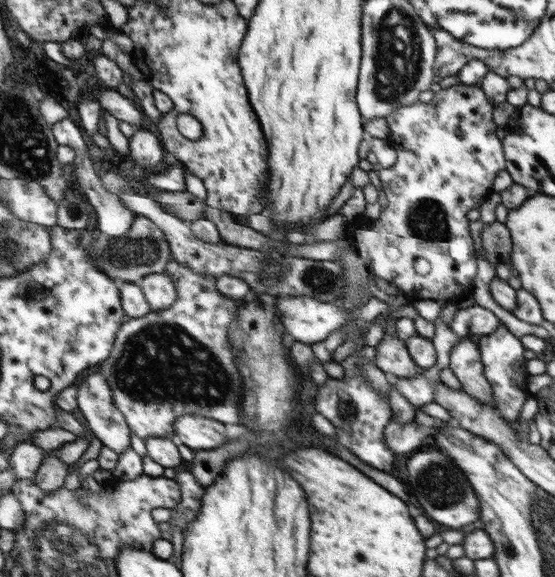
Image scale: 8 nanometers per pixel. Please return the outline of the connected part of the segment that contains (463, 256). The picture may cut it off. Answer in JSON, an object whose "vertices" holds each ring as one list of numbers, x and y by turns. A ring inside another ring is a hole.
{"vertices":[[457,83,449,88,441,88,441,90,435,92,433,98,428,103,412,103,408,106,399,107,399,109,396,109,393,113,385,117,391,130,387,143,391,148,396,149,397,159,391,167,377,171,374,177,377,181,380,181,381,187,385,192,387,207,381,210,379,217,377,217,370,227,365,227,365,229,359,228,359,223,356,223,356,220,353,221,345,232,345,239,349,242,349,246,356,250,356,253,361,258,361,262,368,269,370,275,375,275,375,277,397,287,399,293,402,293,410,303,416,300,441,300,441,295,443,297,454,295,458,298,463,292,463,289,467,289,467,287,471,288,471,283,473,283,473,279,477,275,475,245,473,245,473,239,469,235,467,211,471,211,473,207,477,208,477,205,481,205,490,193,493,192,492,185,495,176,506,166,502,141,496,135,498,125,493,119,494,106,495,104,489,101,479,85,468,86]]}

